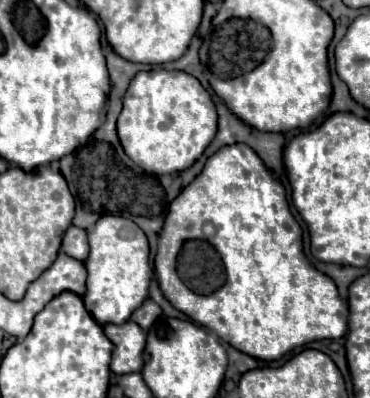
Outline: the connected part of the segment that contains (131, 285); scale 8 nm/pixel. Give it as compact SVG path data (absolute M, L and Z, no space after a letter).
M107 214L107 216L99 218L99 222L93 228L93 234L89 232L89 246L91 246L91 254L85 260L85 268L87 268L87 294L83 296L85 308L89 310L89 314L93 314L93 318L101 326L105 326L109 322L113 322L113 324L127 322L131 318L133 310L137 310L141 306L141 302L145 302L145 298L149 296L149 282L151 282L153 270L149 266L147 236L133 220Z

